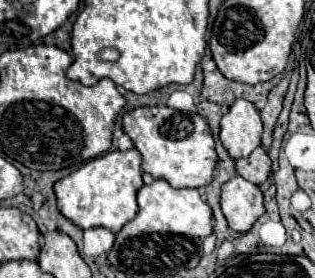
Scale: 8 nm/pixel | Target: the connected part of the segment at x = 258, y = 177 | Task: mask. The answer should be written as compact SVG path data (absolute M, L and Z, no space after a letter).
M263 148L251 152L249 158L241 158L235 162L235 170L239 176L245 176L251 184L263 184L271 174L271 160Z

